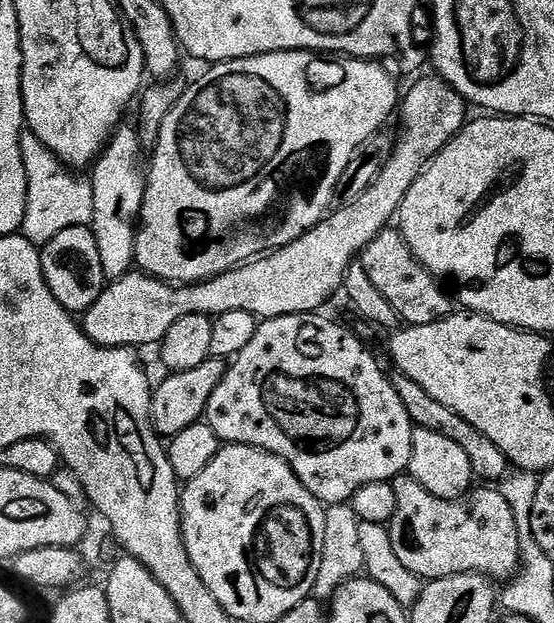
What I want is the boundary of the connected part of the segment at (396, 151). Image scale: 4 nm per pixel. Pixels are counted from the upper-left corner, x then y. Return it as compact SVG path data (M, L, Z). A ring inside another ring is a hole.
M430 75L425 77L422 81L417 81L409 89L409 94L404 94L403 100L399 105L399 118L401 117L401 134L398 132L395 137L395 144L393 147L393 154L387 159L387 163L383 167L383 171L375 179L373 185L367 187L367 191L363 191L363 195L359 195L359 199L342 204L342 209L334 208L332 212L328 214L322 221L317 224L314 229L309 229L299 239L295 239L287 247L282 249L275 249L272 253L264 254L254 260L247 261L243 265L237 266L237 268L227 271L223 275L218 277L212 277L210 281L198 281L191 285L173 284L167 281L159 281L156 277L151 277L147 273L140 271L131 271L125 277L118 277L110 280L106 284L105 290L99 295L99 299L95 299L93 306L83 314L83 328L86 333L94 341L96 345L102 345L103 347L127 347L128 349L134 347L142 347L141 345L153 345L156 346L162 339L167 335L167 331L171 331L171 326L175 323L175 319L183 319L183 315L207 315L208 317L217 317L220 313L226 313L227 311L247 311L251 315L255 315L259 319L268 319L271 317L282 317L283 315L295 315L296 313L315 313L318 312L322 307L321 304L332 295L333 292L340 290L345 284L345 272L349 270L349 266L354 264L360 258L361 254L365 252L366 247L382 233L384 229L390 228L391 222L389 221L398 216L401 211L401 204L403 199L407 195L407 191L415 183L415 179L419 179L419 175L428 167L429 162L432 161L433 156L438 153L449 140L457 134L459 130L467 124L467 116L465 117L465 109L467 110L467 103L455 92L449 84L446 83L442 77L436 75Z

